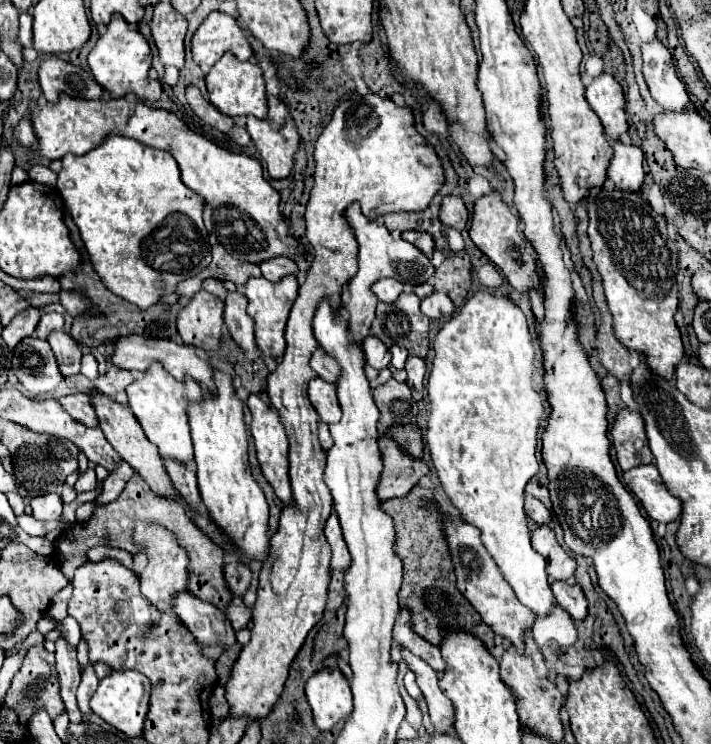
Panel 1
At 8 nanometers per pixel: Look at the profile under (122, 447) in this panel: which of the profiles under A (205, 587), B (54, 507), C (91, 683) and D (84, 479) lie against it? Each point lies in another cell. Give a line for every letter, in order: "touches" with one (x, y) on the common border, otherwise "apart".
A: touches (154, 491)
B: apart
C: apart
D: apart

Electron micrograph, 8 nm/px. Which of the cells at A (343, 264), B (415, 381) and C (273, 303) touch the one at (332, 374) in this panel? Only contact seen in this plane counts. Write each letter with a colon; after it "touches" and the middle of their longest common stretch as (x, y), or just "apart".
A: touches (309, 362)
B: apart
C: apart

